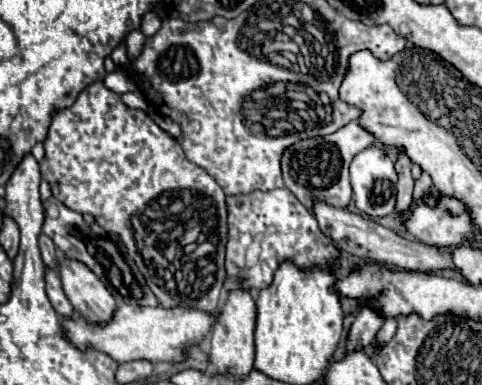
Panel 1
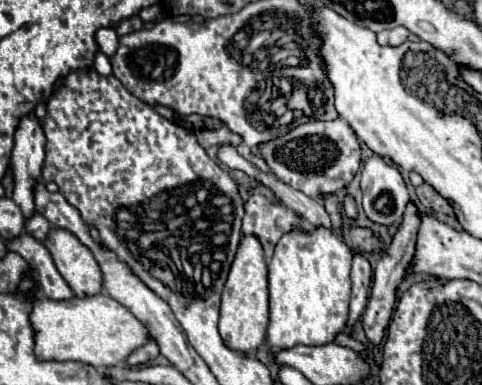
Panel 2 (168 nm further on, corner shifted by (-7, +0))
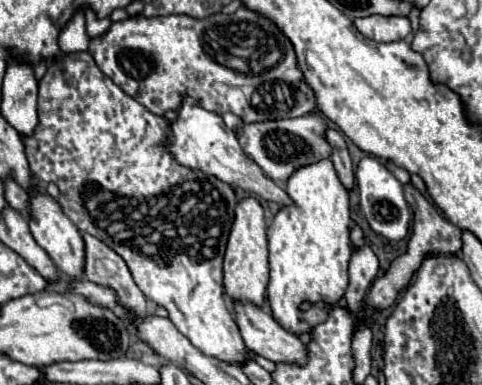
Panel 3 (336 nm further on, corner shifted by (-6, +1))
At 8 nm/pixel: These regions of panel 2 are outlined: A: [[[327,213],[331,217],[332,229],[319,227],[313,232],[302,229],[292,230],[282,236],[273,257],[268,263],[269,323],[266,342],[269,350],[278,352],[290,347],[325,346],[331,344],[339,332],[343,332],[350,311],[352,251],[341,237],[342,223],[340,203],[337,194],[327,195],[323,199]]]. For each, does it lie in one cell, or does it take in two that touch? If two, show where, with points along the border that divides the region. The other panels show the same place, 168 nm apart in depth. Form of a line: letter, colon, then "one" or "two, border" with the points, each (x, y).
A: one

